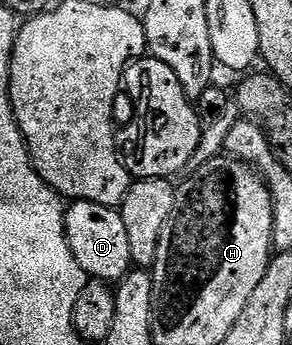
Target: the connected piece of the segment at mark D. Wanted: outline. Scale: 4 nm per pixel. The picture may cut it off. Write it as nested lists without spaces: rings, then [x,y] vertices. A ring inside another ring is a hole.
[[[82,199],[70,202],[65,208],[65,236],[71,253],[75,253],[75,261],[79,261],[89,279],[101,279],[113,285],[124,279],[134,266],[127,228],[117,207]]]

